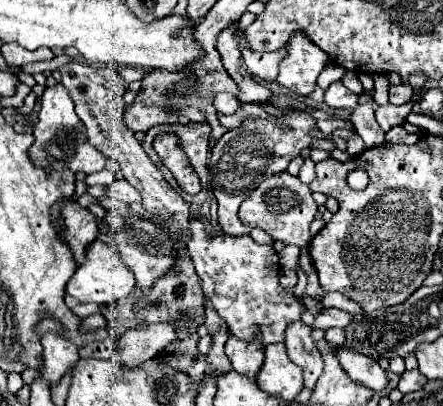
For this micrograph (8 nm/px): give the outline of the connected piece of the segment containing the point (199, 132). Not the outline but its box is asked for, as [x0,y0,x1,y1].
[143,122,211,204]

